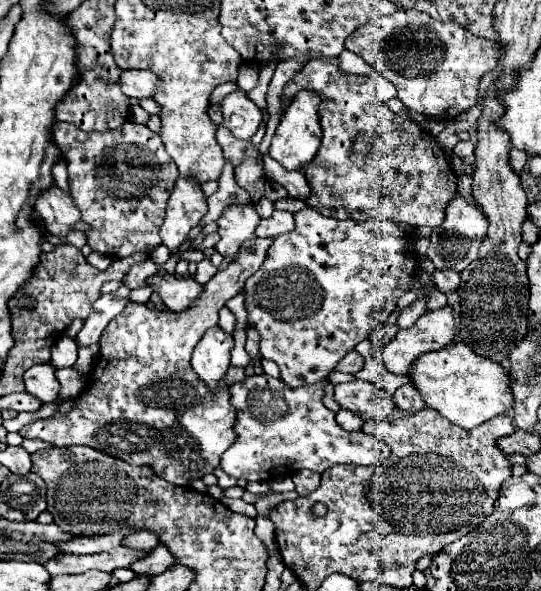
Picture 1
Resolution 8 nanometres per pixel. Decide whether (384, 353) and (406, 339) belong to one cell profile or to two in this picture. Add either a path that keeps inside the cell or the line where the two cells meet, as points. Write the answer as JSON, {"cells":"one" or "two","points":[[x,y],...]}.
{"cells":"one","points":[[399,347]]}

